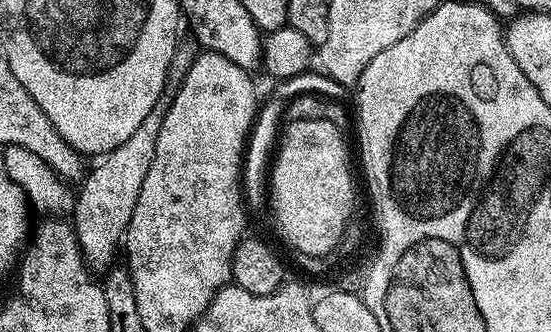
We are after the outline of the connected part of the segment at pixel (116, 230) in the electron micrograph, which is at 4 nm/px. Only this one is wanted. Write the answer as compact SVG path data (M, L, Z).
M160 99L146 114L142 126L122 142L122 146L114 146L114 150L95 157L96 164L87 169L86 177L79 185L74 196L74 207L70 213L70 223L76 230L76 237L93 273L100 274L113 267L112 260L118 256L128 223L134 214L134 206L138 202L138 194L142 190L142 182L146 182L146 170L150 170L150 162L154 158L154 146L158 146L158 130L162 130L162 118L166 114L169 101Z

